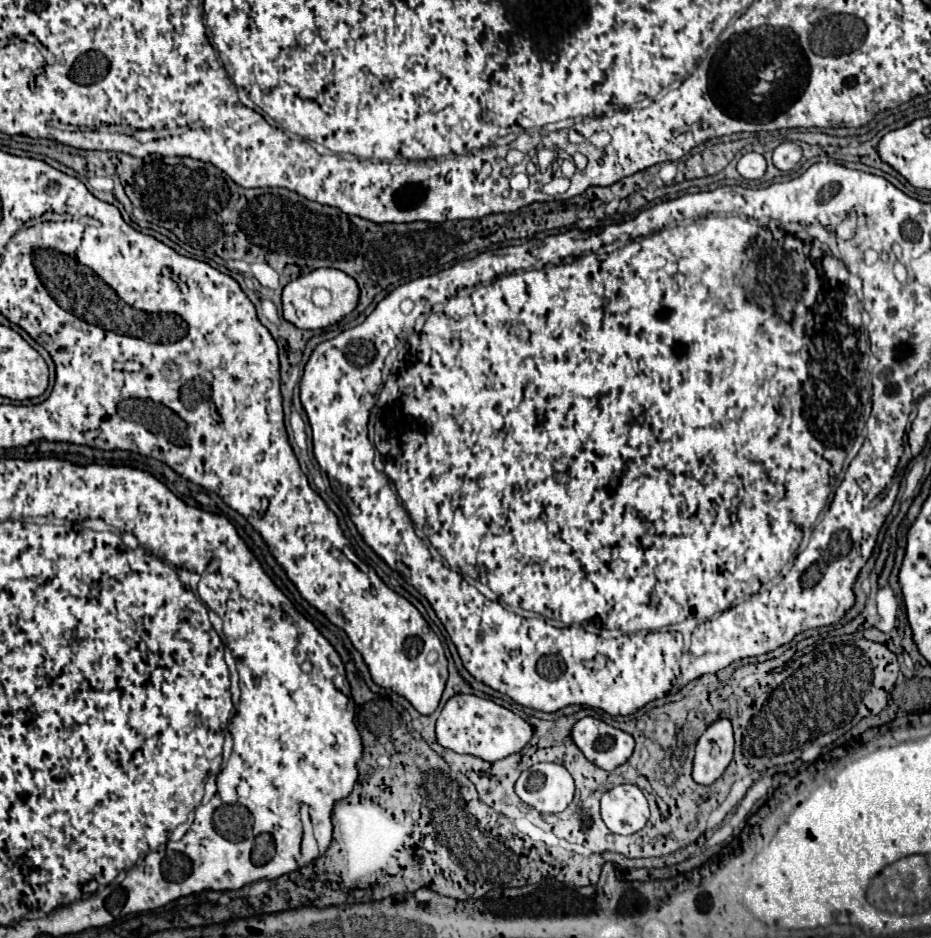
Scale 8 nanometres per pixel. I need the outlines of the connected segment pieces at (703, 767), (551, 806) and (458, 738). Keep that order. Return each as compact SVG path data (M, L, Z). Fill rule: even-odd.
M716 720L698 740L692 778L694 782L708 786L718 780L734 756L734 736L730 720Z
M540 762L524 770L516 782L516 794L538 812L556 814L568 808L574 798L570 772L554 762Z
M456 694L446 702L438 716L436 736L440 746L444 748L450 748L458 754L469 754L488 762L496 762L520 752L532 738L532 726L490 699Z

